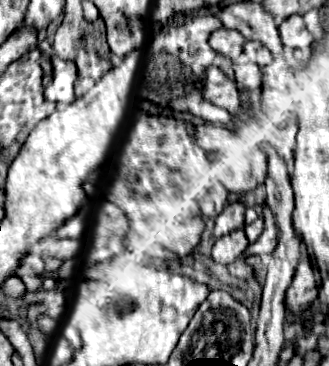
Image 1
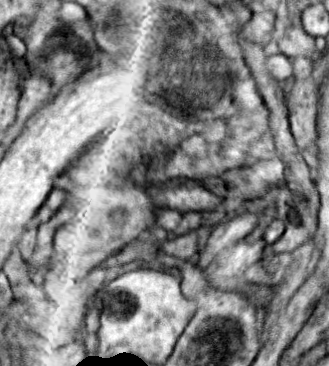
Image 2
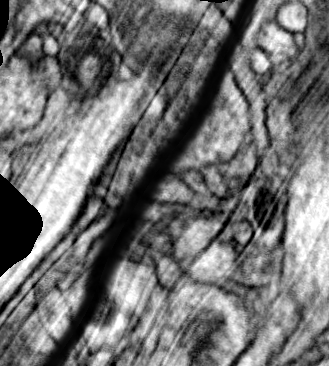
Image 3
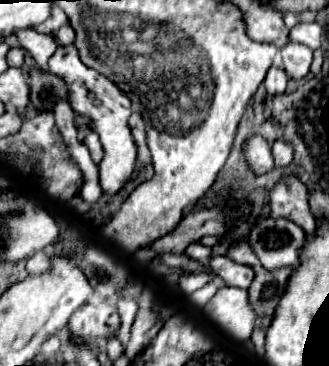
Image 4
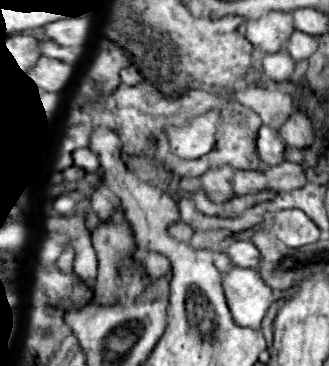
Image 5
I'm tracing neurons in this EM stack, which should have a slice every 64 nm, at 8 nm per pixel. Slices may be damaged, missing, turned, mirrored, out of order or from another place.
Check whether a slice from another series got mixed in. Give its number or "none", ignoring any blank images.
none

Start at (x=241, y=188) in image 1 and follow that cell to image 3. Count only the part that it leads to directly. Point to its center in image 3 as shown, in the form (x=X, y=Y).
(x=245, y=163)

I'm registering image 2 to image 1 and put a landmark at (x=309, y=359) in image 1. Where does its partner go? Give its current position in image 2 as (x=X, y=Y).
(x=315, y=356)

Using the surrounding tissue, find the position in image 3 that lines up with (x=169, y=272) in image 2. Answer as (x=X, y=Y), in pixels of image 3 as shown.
(x=141, y=261)

